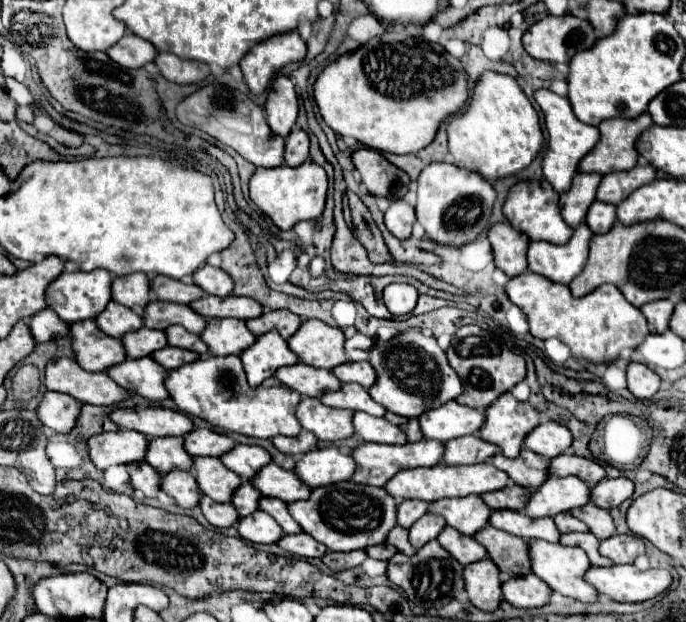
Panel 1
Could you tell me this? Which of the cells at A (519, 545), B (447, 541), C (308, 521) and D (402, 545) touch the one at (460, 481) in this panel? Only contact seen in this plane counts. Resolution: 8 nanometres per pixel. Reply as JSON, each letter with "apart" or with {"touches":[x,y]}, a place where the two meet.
{"A":"apart","B":"apart","C":{"touches":[389,494]},"D":"apart"}

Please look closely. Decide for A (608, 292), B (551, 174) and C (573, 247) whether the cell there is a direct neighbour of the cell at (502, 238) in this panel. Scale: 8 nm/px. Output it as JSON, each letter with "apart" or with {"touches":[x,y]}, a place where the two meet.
{"A":{"touches":[518,274]},"B":"apart","C":{"touches":[526,255]}}

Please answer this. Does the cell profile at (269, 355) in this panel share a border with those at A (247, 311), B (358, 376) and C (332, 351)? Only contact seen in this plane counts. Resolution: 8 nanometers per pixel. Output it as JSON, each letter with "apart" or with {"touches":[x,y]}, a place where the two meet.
{"A":"apart","B":"apart","C":{"touches":[292,350]}}

